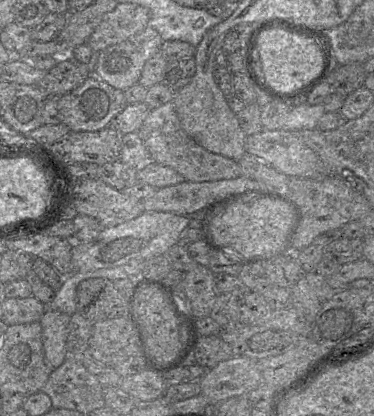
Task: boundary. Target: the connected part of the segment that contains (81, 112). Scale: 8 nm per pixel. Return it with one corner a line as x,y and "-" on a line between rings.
91,74
79,86
56,98
60,122
70,131
98,131
110,125
127,103
124,90
118,90

